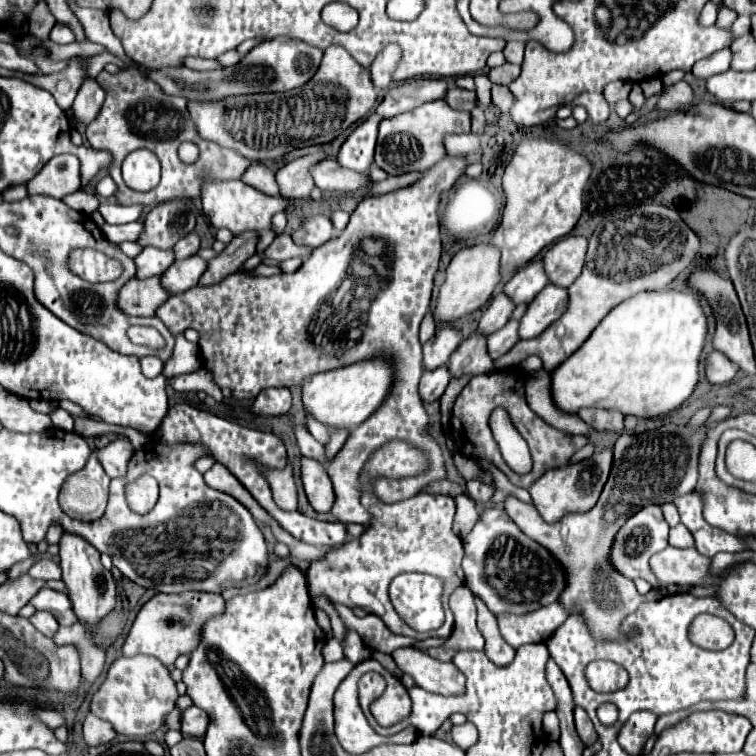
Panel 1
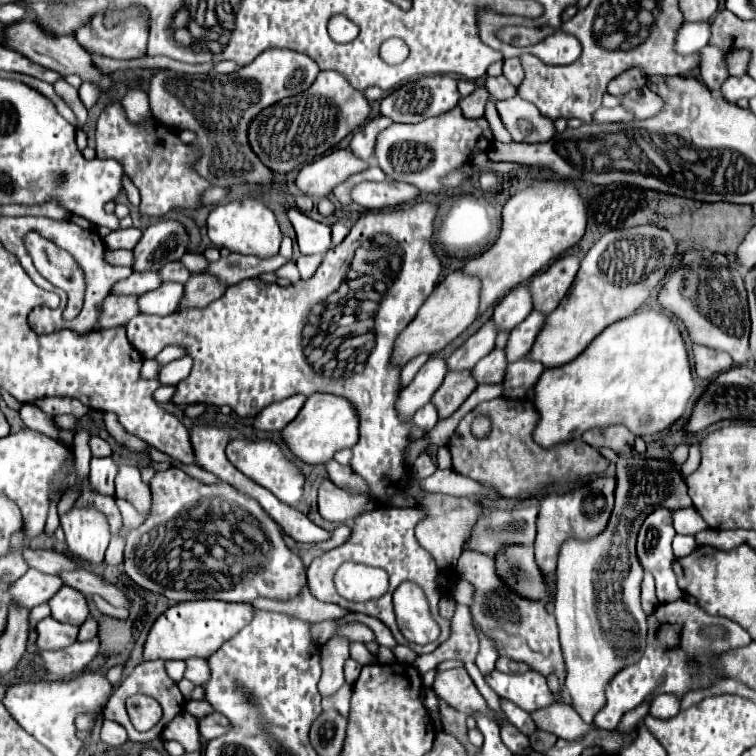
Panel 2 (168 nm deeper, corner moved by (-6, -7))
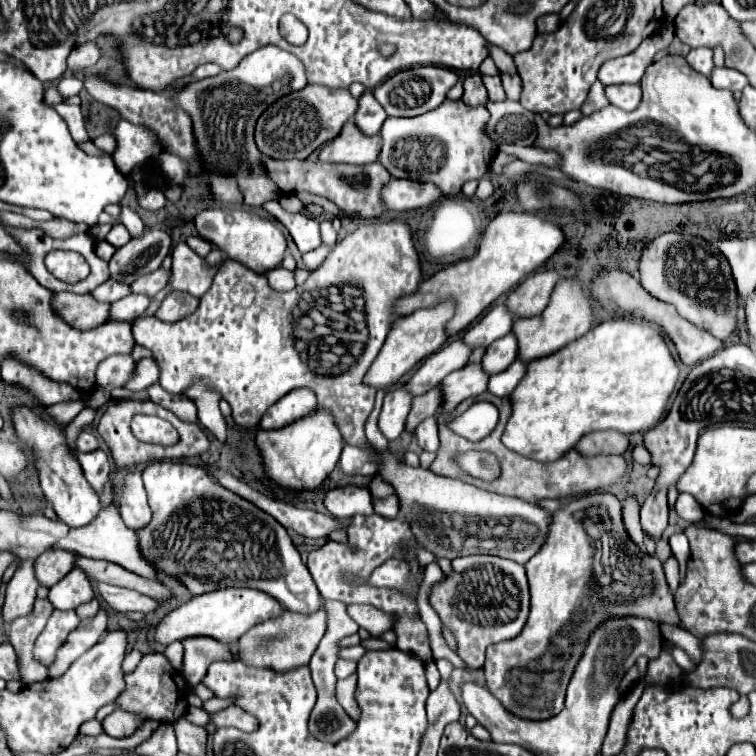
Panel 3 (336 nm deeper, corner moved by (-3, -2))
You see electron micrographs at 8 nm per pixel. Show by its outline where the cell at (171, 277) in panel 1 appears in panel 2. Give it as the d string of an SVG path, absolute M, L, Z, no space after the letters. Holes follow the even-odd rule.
M167 282L159 288L139 296L139 310L141 314L155 314L155 316L167 316L177 310L183 296L183 284Z

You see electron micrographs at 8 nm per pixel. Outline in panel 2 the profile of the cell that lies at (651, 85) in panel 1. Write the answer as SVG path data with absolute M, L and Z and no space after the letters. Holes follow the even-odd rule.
M621 106L617 108L599 108L593 114L593 122L627 122L633 120L633 116L629 116L625 110L621 110Z

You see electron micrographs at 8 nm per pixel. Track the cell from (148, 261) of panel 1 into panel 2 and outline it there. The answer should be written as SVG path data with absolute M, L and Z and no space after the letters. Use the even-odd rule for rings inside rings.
M133 272L129 278L119 280L111 292L113 294L123 294L123 296L141 296L145 292L151 292L159 286L159 276L155 272Z

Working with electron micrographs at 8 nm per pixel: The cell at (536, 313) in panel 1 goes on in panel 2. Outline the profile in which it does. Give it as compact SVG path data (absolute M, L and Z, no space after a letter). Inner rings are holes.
M531 312L517 328L511 330L509 334L509 340L507 340L507 362L517 362L521 358L525 358L537 338L537 332L541 330L545 322L545 314L541 312Z

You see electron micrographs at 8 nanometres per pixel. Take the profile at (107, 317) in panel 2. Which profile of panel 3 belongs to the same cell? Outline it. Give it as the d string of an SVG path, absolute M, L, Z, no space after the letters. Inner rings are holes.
M54 293L52 305L76 329L92 329L110 319L110 303L100 303L92 295Z

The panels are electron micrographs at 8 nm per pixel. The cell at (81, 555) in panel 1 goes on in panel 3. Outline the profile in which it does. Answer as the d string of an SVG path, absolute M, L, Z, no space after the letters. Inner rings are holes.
M16 409L12 419L14 419L14 427L16 427L20 441L24 441L24 445L28 445L28 449L36 453L40 485L42 485L44 497L56 511L58 519L64 521L68 527L84 527L92 523L96 515L102 511L102 503L96 497L96 493L92 493L92 487L88 485L88 481L84 481L80 463L66 449L64 429L60 429L52 419L42 417L40 413L34 413L30 409Z

